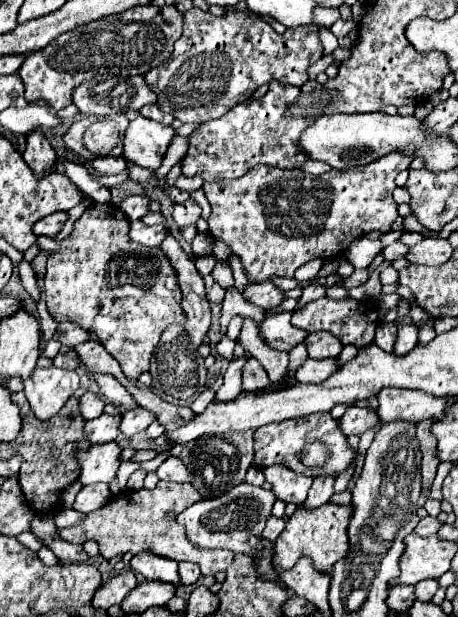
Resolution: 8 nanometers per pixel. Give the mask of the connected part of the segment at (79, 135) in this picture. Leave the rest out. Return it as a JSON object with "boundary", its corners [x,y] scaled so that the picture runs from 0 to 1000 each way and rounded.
{"boundary":[[[186,188],[186,191],[168,194],[168,198],[155,204],[155,211],[142,217],[142,224],[138,224],[142,237],[146,237],[159,250],[168,250],[168,253],[177,253],[177,256],[186,256],[186,259],[194,259],[203,250],[199,250],[199,246],[186,240],[186,233],[181,233],[181,214],[186,214],[207,194],[212,194],[207,188]]]}

